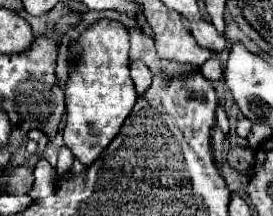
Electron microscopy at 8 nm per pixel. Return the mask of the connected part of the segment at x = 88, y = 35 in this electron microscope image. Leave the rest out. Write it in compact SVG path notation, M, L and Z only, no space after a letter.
M99 20L83 32L71 50L77 54L77 60L65 86L67 124L63 140L73 156L83 166L89 166L119 134L137 100L133 80L129 76L129 32L117 22Z

